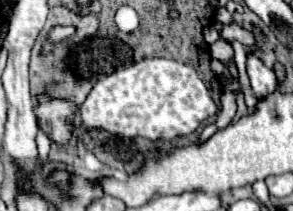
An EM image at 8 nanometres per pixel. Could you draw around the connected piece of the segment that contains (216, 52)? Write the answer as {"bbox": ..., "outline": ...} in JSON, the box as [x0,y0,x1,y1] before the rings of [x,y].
{"bbox":[210,40,234,66],"outline":[[[218,40],[216,44],[212,44],[212,46],[210,46],[210,52],[212,52],[212,58],[218,58],[218,60],[220,60],[220,62],[224,62],[226,66],[234,60],[234,50],[232,50],[232,46],[230,46],[228,42]]]}

